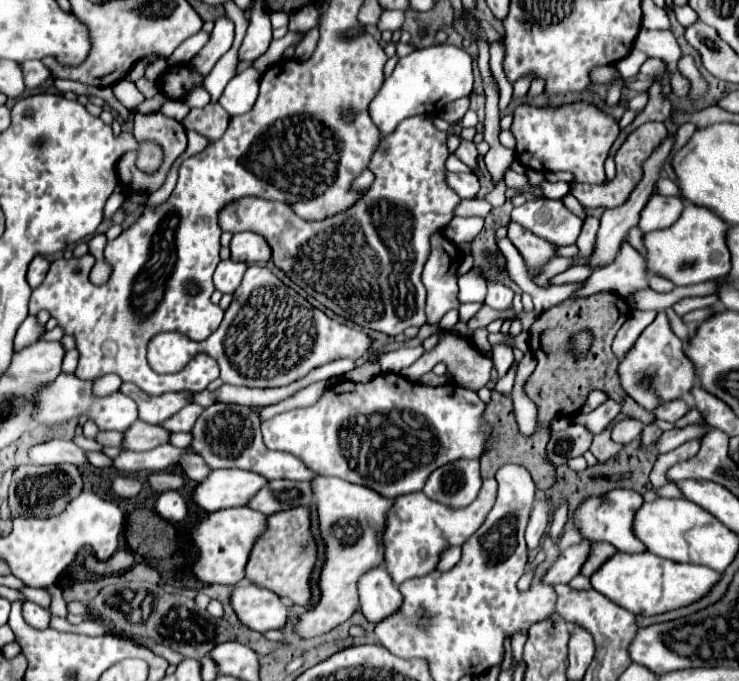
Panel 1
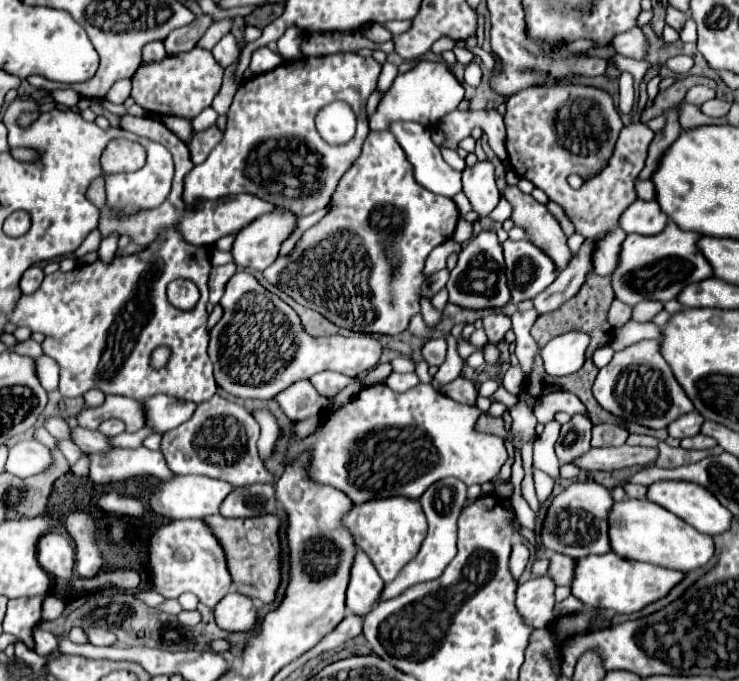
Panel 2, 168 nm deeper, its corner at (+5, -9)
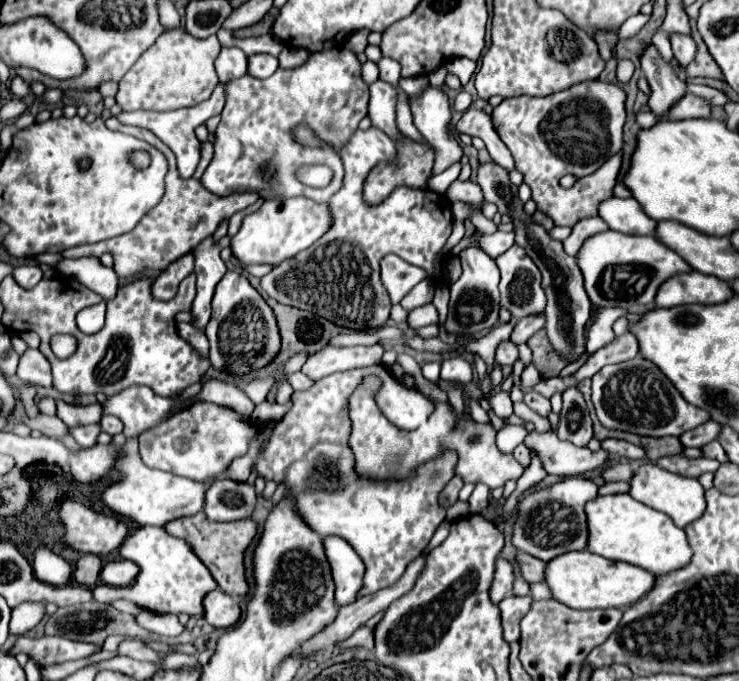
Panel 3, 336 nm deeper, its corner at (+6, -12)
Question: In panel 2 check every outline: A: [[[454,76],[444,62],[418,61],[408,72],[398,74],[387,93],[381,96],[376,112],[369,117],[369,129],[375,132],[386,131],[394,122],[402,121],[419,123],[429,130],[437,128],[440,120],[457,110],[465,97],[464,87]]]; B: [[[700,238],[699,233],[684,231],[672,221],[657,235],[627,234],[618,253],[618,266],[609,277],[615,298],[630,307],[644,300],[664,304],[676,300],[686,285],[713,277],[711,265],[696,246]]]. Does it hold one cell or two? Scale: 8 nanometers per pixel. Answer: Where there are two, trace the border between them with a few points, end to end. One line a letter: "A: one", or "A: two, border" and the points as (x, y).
A: one
B: one

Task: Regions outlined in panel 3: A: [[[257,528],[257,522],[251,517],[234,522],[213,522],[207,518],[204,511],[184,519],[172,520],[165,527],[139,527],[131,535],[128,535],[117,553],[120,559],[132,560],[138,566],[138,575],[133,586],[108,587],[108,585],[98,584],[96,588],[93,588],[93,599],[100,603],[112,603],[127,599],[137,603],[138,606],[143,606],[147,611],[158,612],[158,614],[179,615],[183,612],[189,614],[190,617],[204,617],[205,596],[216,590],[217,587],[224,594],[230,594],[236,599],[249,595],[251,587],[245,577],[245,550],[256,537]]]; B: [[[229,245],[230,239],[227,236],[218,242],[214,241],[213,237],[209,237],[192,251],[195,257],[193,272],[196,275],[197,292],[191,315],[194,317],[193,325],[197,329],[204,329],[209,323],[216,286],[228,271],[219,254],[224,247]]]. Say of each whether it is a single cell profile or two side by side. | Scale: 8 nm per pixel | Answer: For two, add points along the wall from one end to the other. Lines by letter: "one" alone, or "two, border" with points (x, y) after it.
A: two, border (164, 529), (189, 542), (218, 586)
B: one

